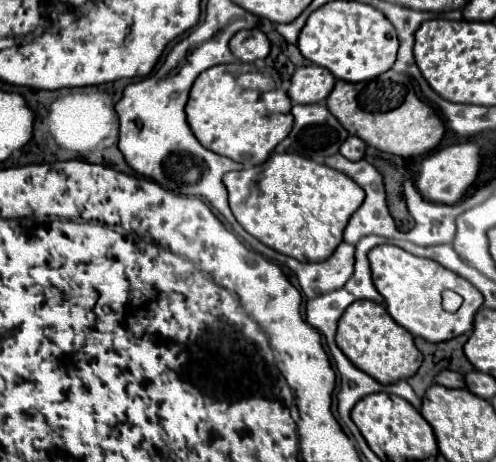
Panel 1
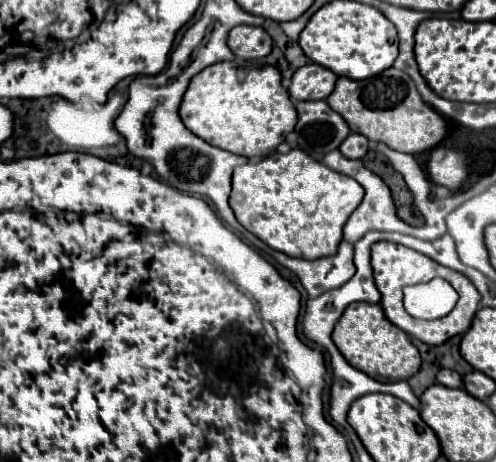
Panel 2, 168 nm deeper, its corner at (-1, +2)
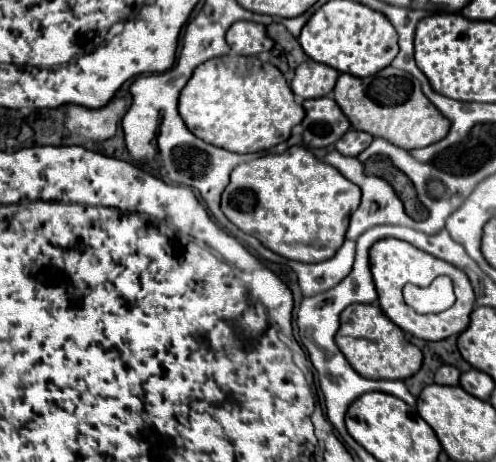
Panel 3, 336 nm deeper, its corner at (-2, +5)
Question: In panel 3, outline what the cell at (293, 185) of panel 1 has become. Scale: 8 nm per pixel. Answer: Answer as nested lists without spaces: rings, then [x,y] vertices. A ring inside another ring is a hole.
[[[292,146],[282,154],[268,154],[250,162],[238,164],[226,190],[222,192],[222,212],[242,232],[258,238],[268,250],[288,260],[300,262],[322,262],[332,258],[344,242],[348,220],[360,204],[360,190],[356,184],[346,180],[336,168],[318,160],[304,146]]]

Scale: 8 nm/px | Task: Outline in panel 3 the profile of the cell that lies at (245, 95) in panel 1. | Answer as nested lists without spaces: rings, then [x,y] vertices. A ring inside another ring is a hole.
[[[226,54],[220,58],[206,60],[206,64],[200,64],[180,92],[178,110],[194,136],[212,146],[226,148],[238,154],[260,152],[280,142],[286,142],[290,138],[292,128],[300,124],[304,118],[304,108],[294,100],[288,82],[284,80],[282,72],[276,66],[272,66],[270,62],[260,62],[258,56],[238,56],[238,54]]]

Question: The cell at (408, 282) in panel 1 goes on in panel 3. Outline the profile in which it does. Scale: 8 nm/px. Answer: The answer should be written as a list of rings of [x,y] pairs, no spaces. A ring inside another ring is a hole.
[[[384,238],[384,240],[378,240],[370,248],[370,270],[372,270],[376,290],[378,290],[378,298],[382,298],[380,308],[404,332],[408,332],[416,338],[422,338],[422,340],[444,340],[452,334],[460,334],[462,330],[466,330],[468,320],[470,320],[470,312],[474,306],[474,292],[472,292],[472,286],[470,286],[470,280],[466,278],[466,274],[462,270],[458,270],[456,266],[452,266],[444,260],[438,260],[438,258],[430,256],[428,252],[422,252],[404,240]],[[440,274],[450,276],[450,280],[454,282],[456,302],[454,302],[454,306],[450,306],[450,310],[446,310],[442,314],[418,314],[414,308],[406,306],[406,302],[402,298],[404,284],[408,284],[408,282],[430,284],[430,280],[434,280]]]

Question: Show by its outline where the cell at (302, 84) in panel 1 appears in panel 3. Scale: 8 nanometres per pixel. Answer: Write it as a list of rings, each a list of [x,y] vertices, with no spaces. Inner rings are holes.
[[[306,60],[296,68],[296,76],[290,82],[290,88],[296,96],[308,98],[322,98],[334,90],[338,80],[338,72],[326,64],[318,64],[314,60]]]

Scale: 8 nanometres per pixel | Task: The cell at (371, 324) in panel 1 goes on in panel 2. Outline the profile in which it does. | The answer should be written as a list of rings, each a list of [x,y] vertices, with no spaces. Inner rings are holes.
[[[351,303],[335,325],[333,343],[349,361],[349,365],[357,367],[359,371],[367,373],[369,377],[381,383],[401,381],[401,377],[409,379],[419,371],[421,365],[421,355],[417,347],[409,341],[409,337],[401,329],[397,329],[385,317],[381,305],[377,303]]]

